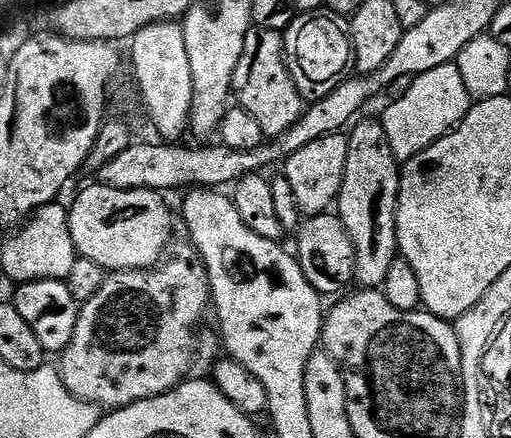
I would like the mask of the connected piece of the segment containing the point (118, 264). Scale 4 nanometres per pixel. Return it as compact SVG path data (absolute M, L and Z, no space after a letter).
M94 182L94 187L85 187L77 195L73 207L68 208L71 237L77 246L80 258L95 261L95 265L105 268L106 272L140 271L148 269L162 258L165 241L173 227L173 215L165 204L166 196L151 189L115 189L104 183Z

